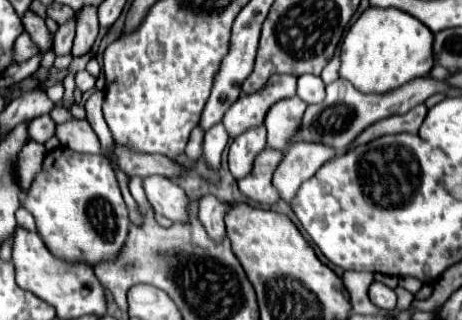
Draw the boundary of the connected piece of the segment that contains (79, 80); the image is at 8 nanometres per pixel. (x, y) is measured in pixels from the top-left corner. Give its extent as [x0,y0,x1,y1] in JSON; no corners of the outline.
[75,71,95,91]

